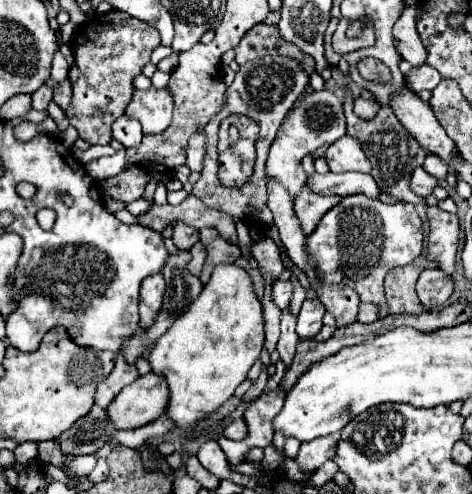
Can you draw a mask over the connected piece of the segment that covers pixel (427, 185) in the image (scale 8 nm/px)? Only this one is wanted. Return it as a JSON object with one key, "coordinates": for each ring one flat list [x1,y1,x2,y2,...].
{"coordinates":[[421,166,417,170,413,170,413,174,411,174,411,190,417,196,423,196,423,198,429,196,435,186,437,186,437,180,433,176,429,176]]}

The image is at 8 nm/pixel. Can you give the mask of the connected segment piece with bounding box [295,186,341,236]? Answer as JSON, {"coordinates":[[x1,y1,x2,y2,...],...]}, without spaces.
{"coordinates":[[305,186,301,190,301,194,295,198,295,214,301,222,301,230,305,236,311,236,311,232,317,228,319,220,323,218,323,214,333,208,341,198,337,196,319,196,313,194,309,190,309,186]]}

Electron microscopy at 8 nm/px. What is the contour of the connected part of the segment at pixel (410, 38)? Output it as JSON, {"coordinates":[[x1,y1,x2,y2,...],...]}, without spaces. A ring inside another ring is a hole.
{"coordinates":[[421,2,407,6,393,28,393,36,397,40,397,50,403,56,403,60,407,60,411,66,421,66,421,64,425,64,425,58,427,58,425,46,415,28,421,12,423,12]]}

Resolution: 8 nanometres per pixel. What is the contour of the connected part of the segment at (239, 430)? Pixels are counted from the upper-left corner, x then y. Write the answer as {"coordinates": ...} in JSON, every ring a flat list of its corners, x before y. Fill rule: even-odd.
{"coordinates":[[243,418,233,420,233,422,225,428,225,432,223,432,223,436,225,436,225,438,231,438,231,440,239,440,239,438,243,438,245,434,247,434,247,426,245,426,245,420,243,420]]}

